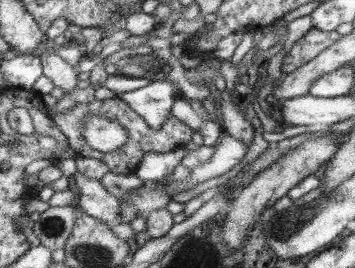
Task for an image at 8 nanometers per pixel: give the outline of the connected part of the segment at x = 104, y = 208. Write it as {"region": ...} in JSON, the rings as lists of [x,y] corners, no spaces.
{"region":[[[77,170],[71,176],[71,184],[76,192],[75,206],[80,213],[95,217],[107,224],[119,224],[121,203],[99,180],[85,177]]]}

